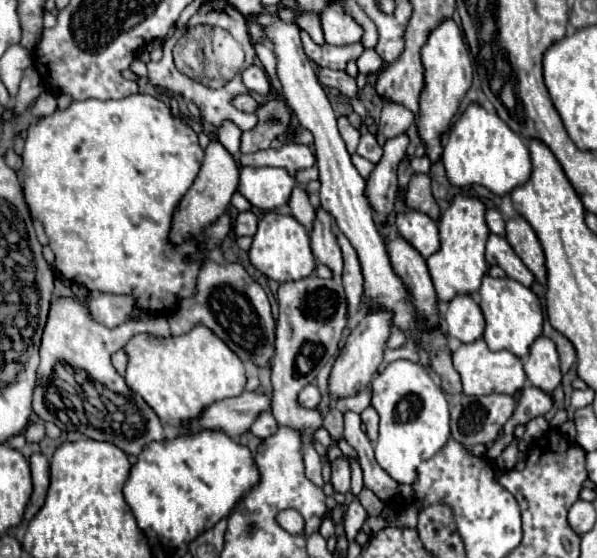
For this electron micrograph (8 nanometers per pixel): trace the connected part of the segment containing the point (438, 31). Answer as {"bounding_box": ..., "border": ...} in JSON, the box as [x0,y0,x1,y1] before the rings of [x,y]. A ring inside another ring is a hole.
{"bounding_box":[417,19,473,161],"border":[[[443,19],[435,29],[431,29],[421,49],[421,59],[425,67],[425,89],[421,95],[421,113],[419,113],[417,129],[419,129],[421,139],[427,145],[427,155],[431,157],[431,161],[439,161],[443,153],[439,145],[439,137],[449,127],[449,121],[457,113],[459,101],[471,87],[471,79],[473,79],[469,53],[461,39],[461,31],[453,19]]]}

